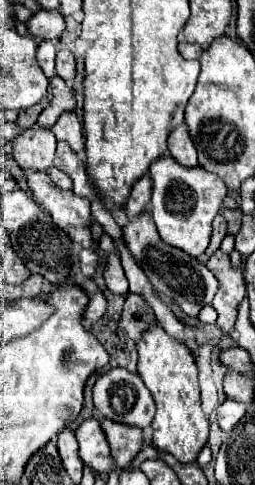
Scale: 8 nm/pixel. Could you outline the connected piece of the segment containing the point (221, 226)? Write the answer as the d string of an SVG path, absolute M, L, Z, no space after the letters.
M217 214L217 218L213 220L213 236L211 236L211 244L207 248L207 256L211 256L219 248L225 234L227 234L227 222L225 222L225 218L221 214Z

